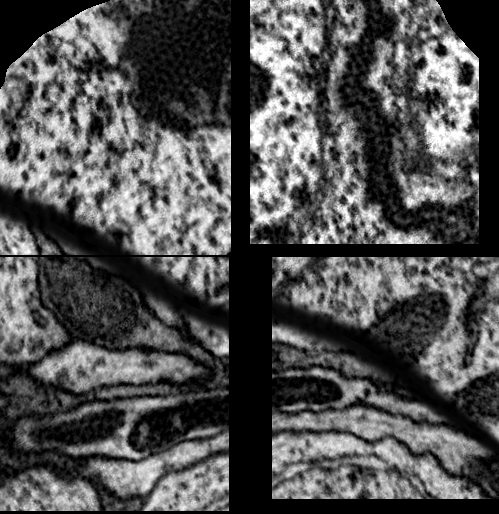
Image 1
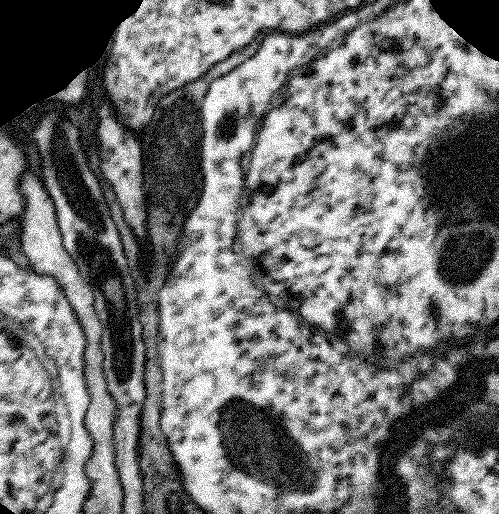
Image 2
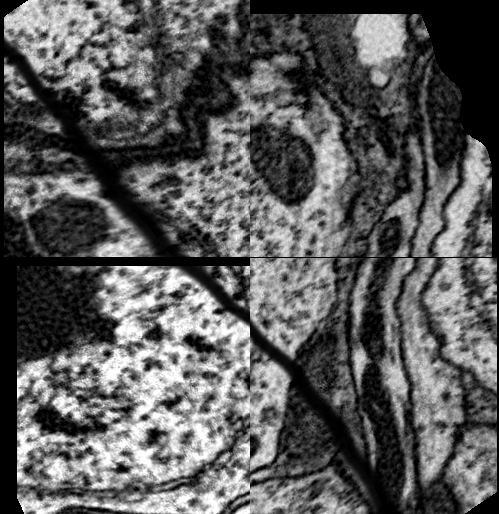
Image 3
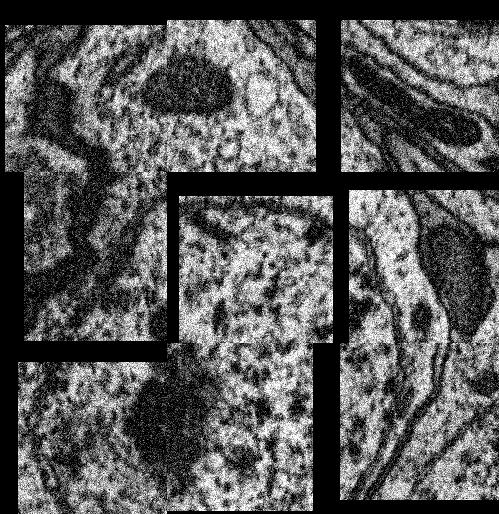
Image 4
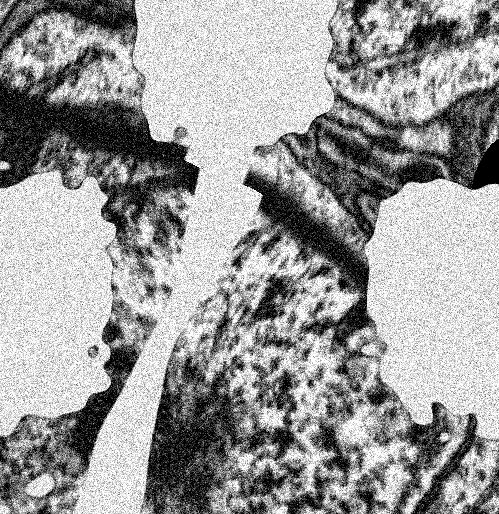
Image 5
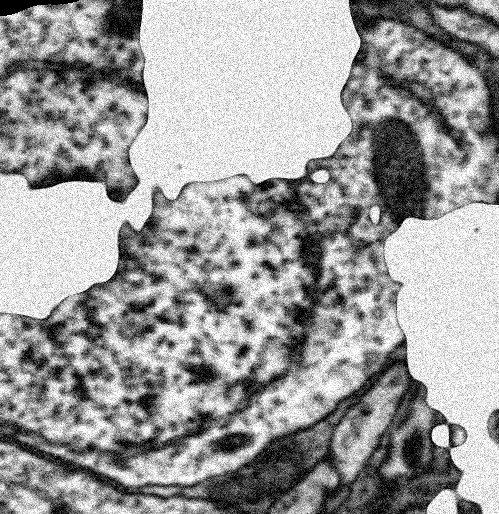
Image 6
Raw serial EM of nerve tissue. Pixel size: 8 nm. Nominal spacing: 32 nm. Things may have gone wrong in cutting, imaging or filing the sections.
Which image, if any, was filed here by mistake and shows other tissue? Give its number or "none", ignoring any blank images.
none

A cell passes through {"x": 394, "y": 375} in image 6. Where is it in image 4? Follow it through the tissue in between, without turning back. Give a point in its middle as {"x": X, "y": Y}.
{"x": 492, "y": 222}

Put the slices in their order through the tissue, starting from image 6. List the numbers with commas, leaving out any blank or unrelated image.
6, 5, 4, 1, 2, 3

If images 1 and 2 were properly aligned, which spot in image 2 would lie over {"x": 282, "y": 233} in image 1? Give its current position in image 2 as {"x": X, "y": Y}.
{"x": 345, "y": 337}

